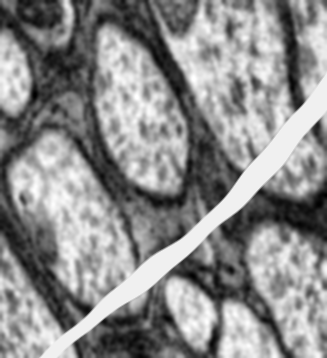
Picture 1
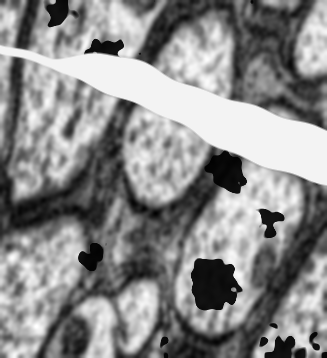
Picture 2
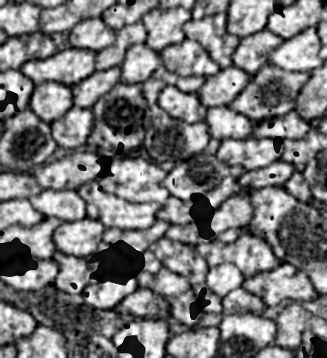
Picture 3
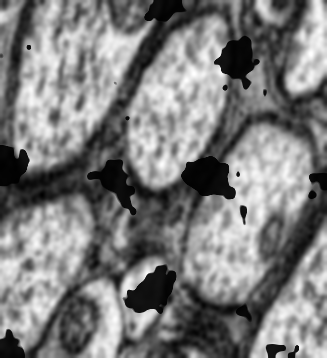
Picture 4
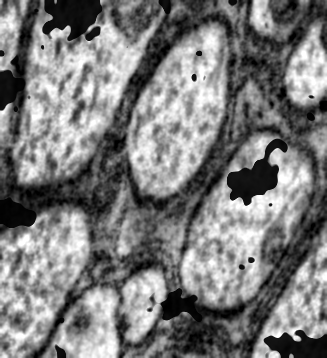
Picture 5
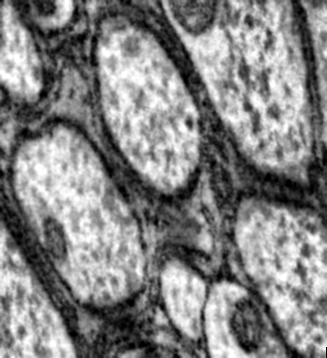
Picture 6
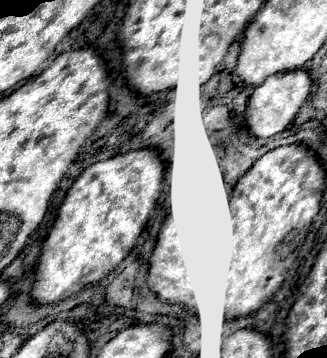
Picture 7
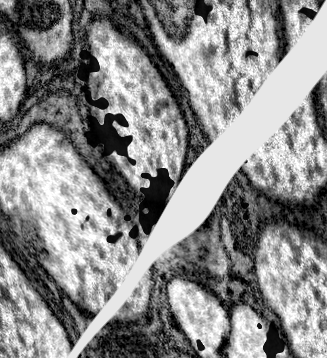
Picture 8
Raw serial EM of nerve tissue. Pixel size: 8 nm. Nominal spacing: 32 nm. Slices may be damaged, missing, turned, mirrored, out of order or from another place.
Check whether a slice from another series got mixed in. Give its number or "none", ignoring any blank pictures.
3

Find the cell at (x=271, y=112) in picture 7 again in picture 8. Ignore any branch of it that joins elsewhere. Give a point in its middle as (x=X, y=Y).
(x=200, y=314)

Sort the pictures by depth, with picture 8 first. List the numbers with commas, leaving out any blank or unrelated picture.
8, 1, 7, 5, 2, 6, 4

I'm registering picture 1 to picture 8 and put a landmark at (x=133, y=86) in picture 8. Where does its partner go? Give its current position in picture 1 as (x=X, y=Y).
(x=136, y=87)

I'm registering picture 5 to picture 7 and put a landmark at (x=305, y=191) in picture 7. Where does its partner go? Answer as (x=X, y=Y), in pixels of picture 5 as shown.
(x=235, y=290)

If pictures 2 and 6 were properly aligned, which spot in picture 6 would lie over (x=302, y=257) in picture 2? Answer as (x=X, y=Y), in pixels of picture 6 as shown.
(x=16, y=235)

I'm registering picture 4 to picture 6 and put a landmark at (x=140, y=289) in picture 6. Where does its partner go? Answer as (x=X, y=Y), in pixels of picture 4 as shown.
(x=186, y=289)

